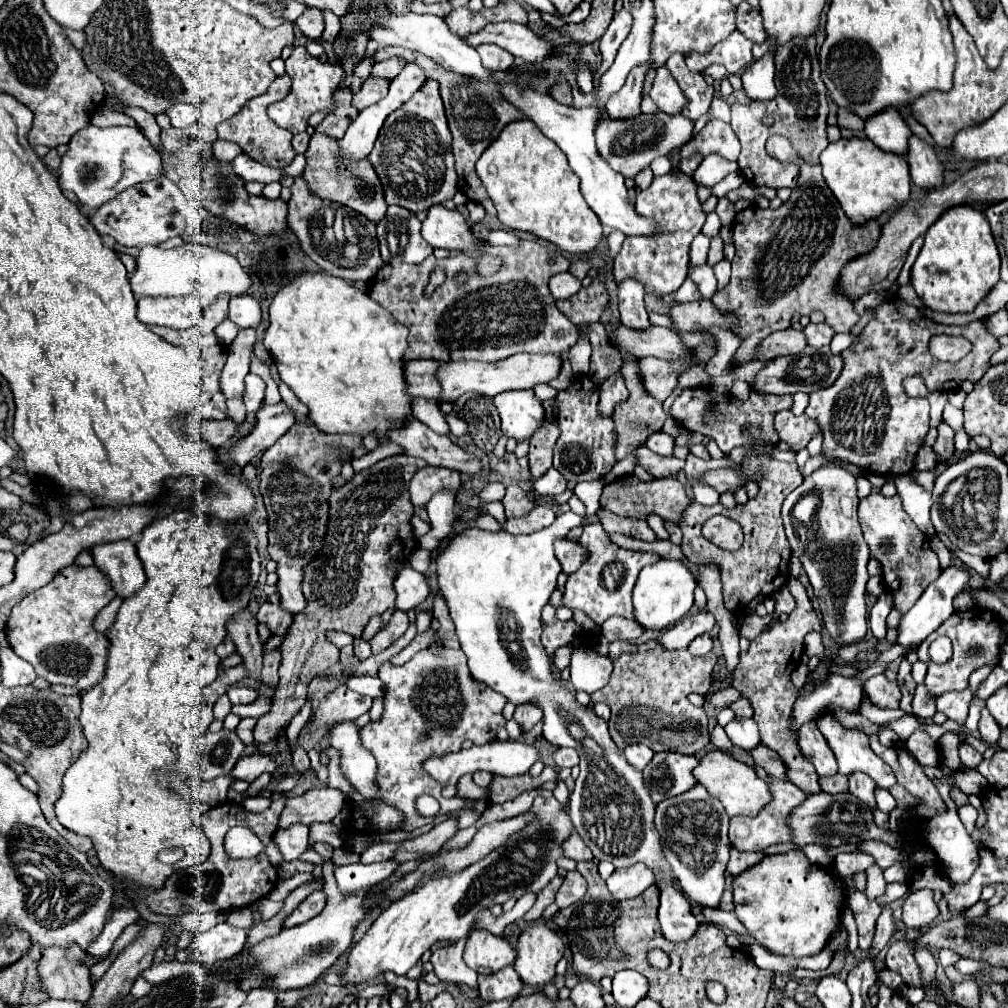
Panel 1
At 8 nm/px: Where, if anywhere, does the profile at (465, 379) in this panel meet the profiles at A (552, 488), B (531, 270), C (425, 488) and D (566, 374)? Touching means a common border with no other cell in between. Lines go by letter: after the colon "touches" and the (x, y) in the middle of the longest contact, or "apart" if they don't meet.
A: apart
B: touches (503, 358)
C: apart
D: touches (559, 370)

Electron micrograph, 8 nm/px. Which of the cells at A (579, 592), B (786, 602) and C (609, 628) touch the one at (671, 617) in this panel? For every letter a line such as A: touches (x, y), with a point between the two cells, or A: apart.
A: touches (635, 584)
B: apart
C: touches (640, 623)

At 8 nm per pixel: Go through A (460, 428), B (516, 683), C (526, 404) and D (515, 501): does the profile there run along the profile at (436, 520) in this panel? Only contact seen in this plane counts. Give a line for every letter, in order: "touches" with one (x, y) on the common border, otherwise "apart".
A: apart
B: touches (445, 541)
C: apart
D: apart

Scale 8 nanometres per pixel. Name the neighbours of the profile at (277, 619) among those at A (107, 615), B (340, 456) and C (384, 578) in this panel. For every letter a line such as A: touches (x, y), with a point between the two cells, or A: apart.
A: apart
B: touches (285, 610)
C: touches (289, 627)

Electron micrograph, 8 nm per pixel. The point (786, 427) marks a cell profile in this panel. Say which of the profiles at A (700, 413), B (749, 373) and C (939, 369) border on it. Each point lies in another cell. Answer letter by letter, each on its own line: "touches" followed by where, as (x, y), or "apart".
A: touches (773, 424)
B: apart
C: touches (811, 420)

